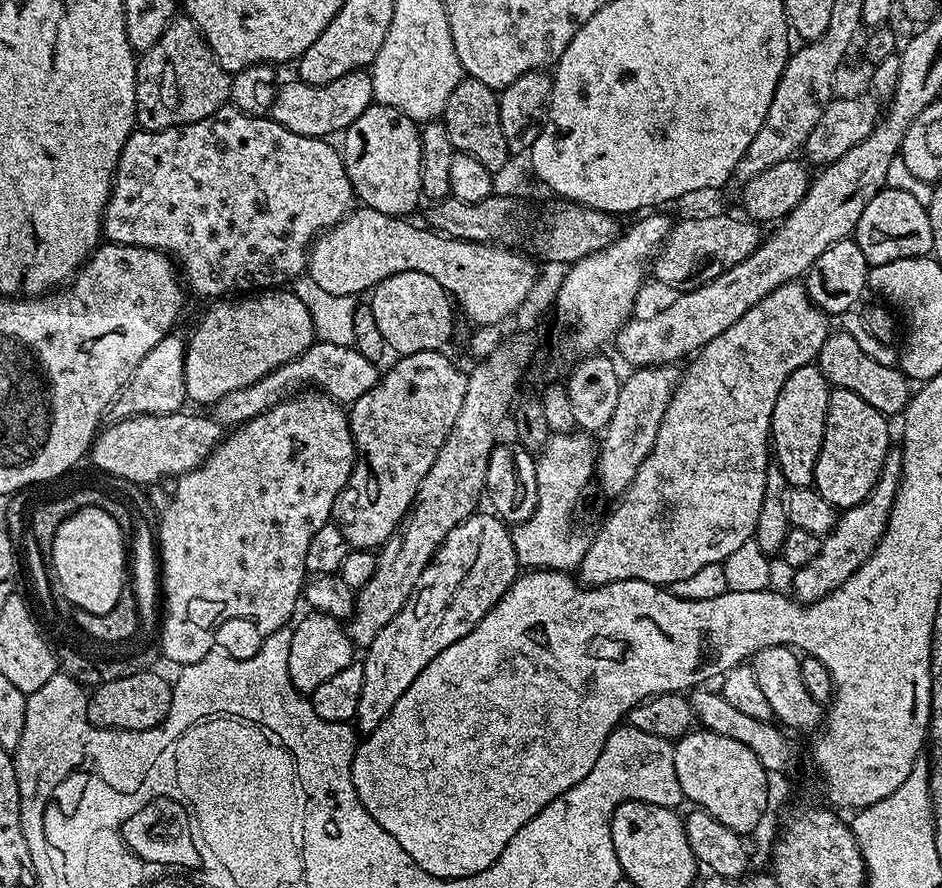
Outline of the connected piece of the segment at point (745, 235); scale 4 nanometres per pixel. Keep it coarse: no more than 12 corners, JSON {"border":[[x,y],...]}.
{"border":[[737,216],[677,219],[650,265],[693,292],[758,250]]}

